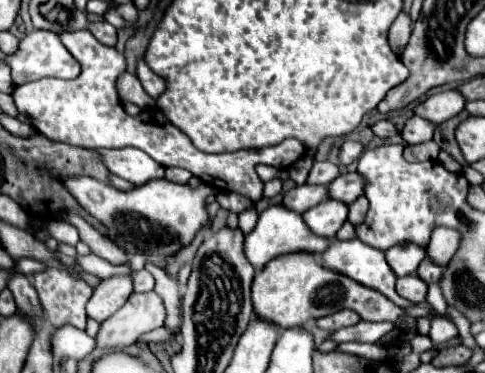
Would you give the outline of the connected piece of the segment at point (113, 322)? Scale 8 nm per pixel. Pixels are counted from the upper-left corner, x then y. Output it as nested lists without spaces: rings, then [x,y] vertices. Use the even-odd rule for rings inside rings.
[[[134,284],[133,294],[131,294],[131,296],[129,296],[129,300],[127,300],[127,302],[125,302],[123,306],[121,306],[121,310],[119,310],[119,312],[115,312],[115,314],[113,314],[111,318],[107,318],[107,320],[105,320],[103,324],[101,324],[101,330],[99,330],[99,334],[97,334],[97,348],[99,348],[99,350],[103,350],[103,352],[109,352],[109,350],[115,350],[115,348],[117,348],[117,350],[123,350],[123,348],[127,348],[127,346],[135,344],[135,342],[137,342],[137,338],[139,338],[141,334],[145,334],[145,332],[151,332],[151,330],[155,330],[155,328],[161,328],[161,326],[165,324],[165,316],[167,316],[167,312],[165,312],[165,306],[163,306],[163,300],[161,300],[161,298],[159,298],[159,296],[155,294],[154,288],[153,290],[147,290],[147,292],[137,292],[137,290],[135,290],[135,284]]]

